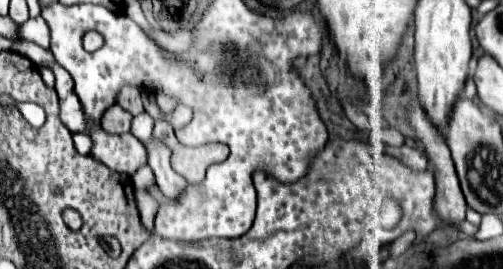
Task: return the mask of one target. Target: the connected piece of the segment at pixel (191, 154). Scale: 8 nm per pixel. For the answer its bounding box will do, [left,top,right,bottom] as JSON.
[154,121,228,184]

